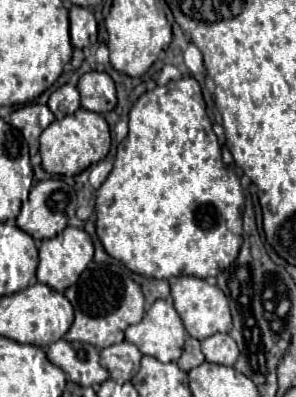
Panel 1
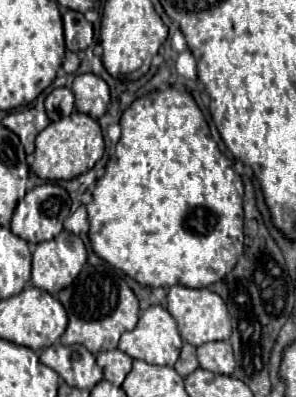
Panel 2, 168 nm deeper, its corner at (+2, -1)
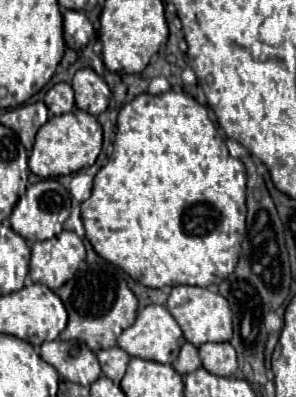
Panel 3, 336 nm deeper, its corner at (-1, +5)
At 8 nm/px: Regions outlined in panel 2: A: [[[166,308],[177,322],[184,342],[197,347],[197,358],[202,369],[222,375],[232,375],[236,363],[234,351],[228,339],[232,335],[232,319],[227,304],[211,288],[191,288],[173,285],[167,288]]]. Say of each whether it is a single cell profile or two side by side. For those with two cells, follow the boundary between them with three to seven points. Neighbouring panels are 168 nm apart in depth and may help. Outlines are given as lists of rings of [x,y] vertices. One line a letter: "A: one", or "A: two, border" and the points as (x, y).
A: two, border (227, 340), (210, 340), (203, 342), (197, 347)

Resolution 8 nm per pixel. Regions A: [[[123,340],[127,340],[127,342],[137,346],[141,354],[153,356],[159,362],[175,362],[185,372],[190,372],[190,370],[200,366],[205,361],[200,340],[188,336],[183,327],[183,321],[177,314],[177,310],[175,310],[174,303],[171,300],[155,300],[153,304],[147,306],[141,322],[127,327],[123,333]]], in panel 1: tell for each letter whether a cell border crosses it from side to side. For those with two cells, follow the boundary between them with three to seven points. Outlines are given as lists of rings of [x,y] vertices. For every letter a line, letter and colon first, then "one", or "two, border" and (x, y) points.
A: two, border (188, 336), (183, 342), (181, 355), (176, 362)

